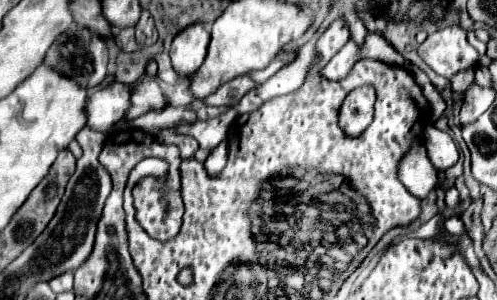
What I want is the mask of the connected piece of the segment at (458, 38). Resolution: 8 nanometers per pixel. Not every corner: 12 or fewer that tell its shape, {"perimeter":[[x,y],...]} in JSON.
{"perimeter":[[466,30],[430,34],[418,54],[444,78],[472,68],[478,52]]}

